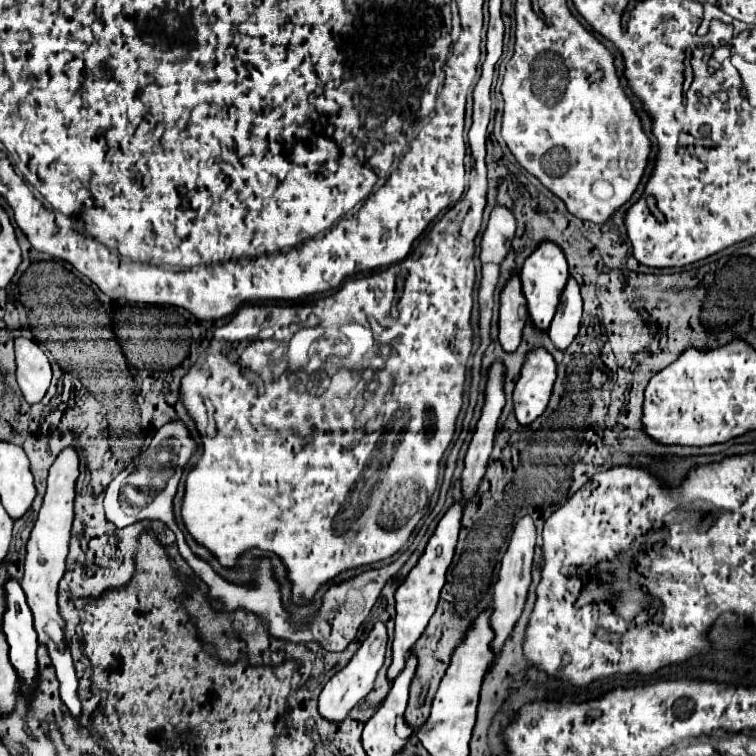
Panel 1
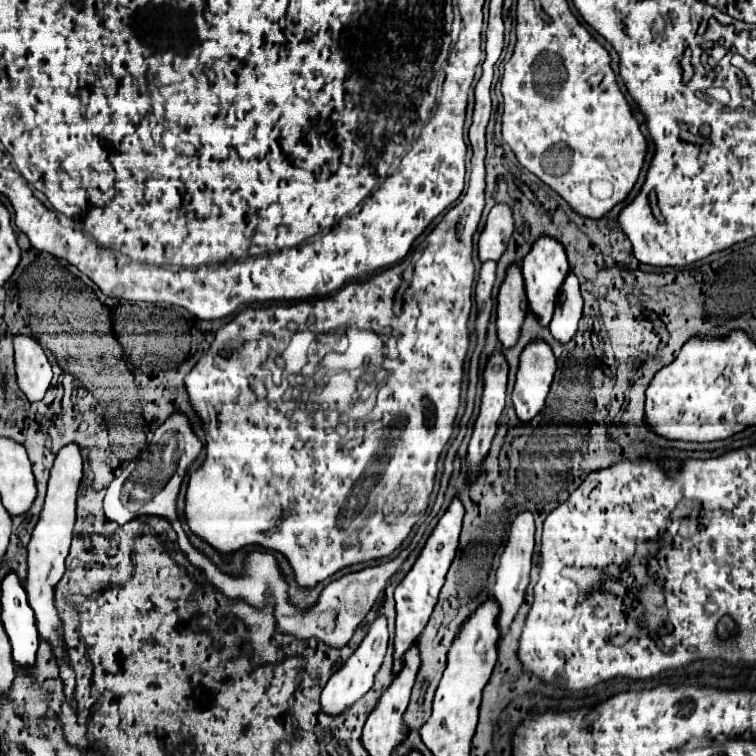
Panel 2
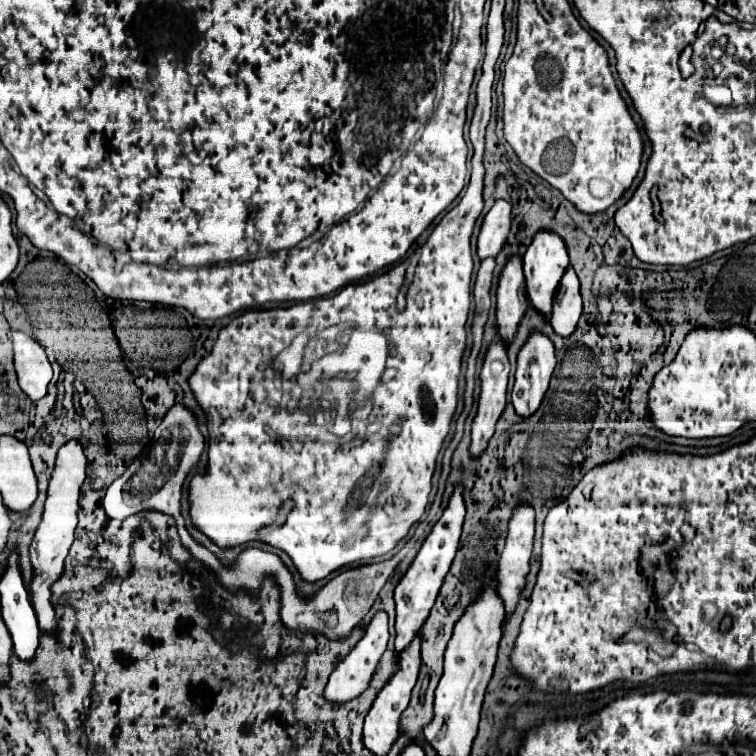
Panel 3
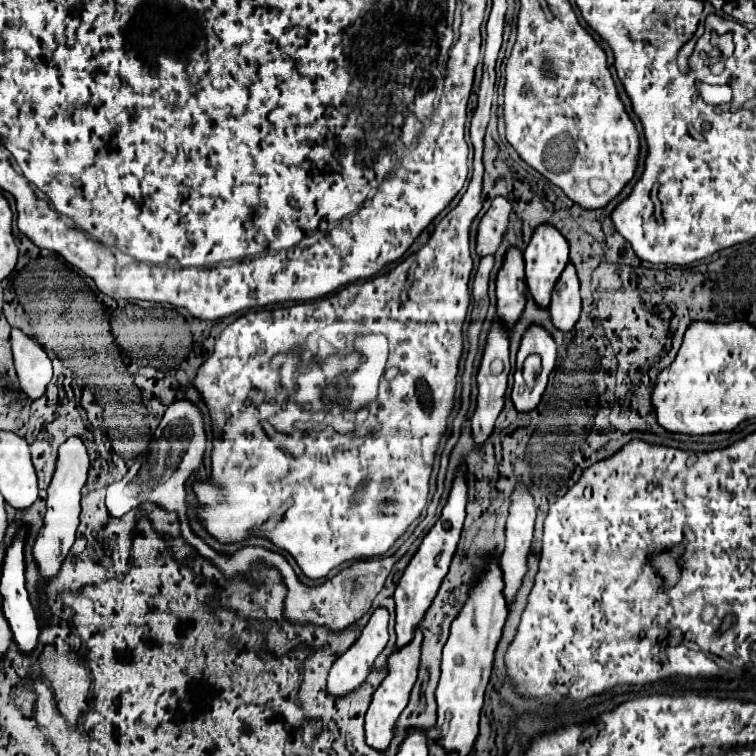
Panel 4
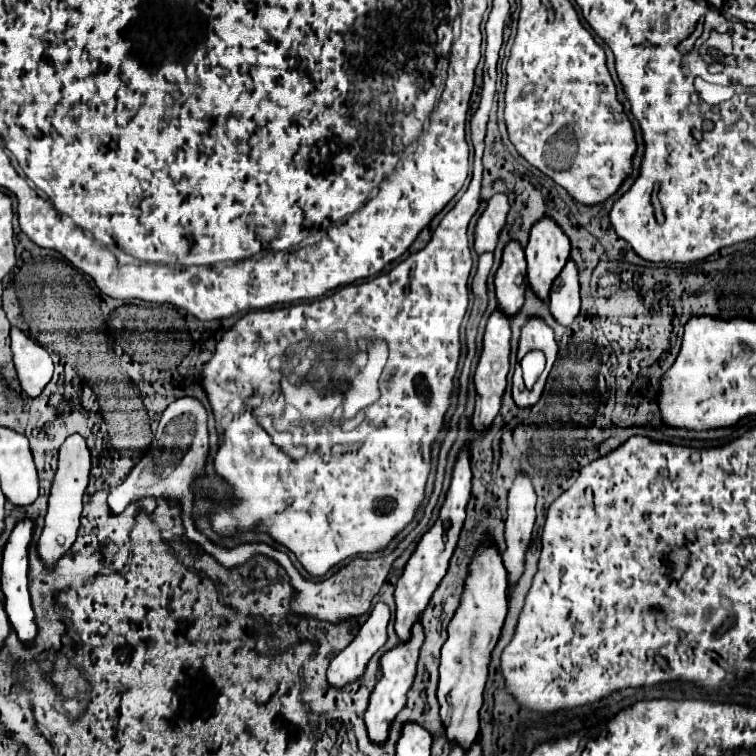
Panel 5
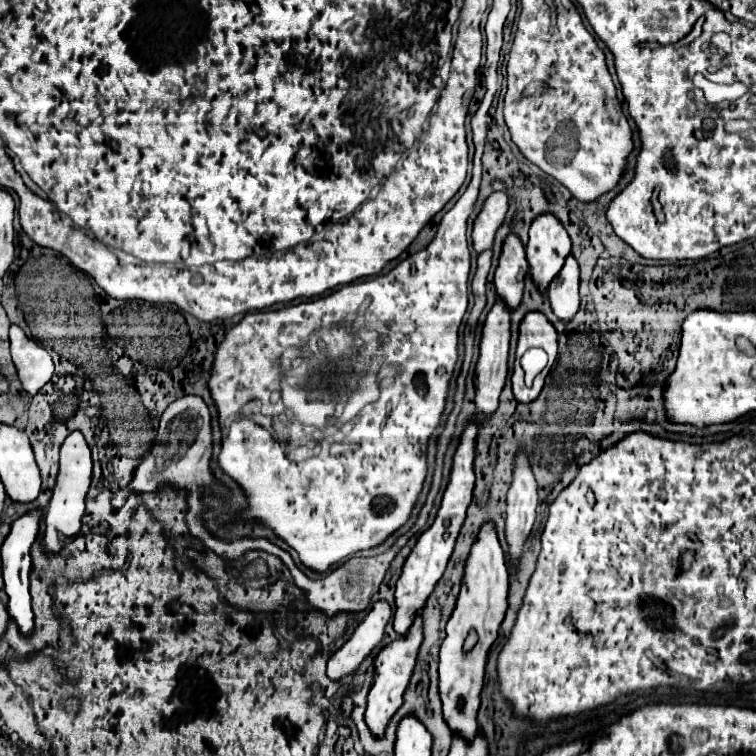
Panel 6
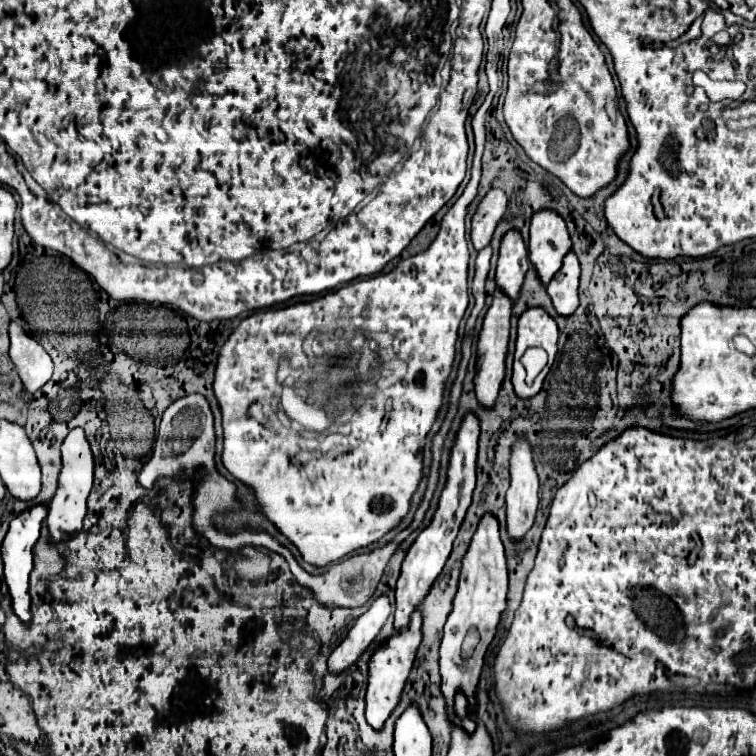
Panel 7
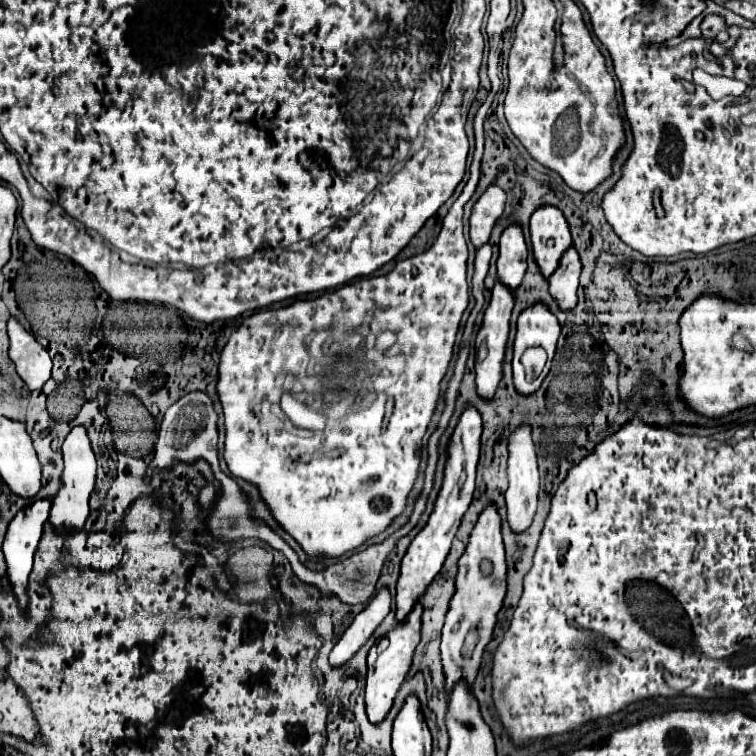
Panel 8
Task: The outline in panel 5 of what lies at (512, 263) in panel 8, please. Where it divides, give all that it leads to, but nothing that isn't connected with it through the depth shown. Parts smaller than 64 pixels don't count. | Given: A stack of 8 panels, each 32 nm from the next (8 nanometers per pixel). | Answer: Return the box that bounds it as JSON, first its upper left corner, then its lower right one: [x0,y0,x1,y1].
[496,242,526,318]

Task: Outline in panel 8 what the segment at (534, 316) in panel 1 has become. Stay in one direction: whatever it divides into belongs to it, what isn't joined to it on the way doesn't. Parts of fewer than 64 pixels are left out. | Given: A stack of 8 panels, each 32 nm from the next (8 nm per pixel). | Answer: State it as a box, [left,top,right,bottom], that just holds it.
[530,206,572,280]

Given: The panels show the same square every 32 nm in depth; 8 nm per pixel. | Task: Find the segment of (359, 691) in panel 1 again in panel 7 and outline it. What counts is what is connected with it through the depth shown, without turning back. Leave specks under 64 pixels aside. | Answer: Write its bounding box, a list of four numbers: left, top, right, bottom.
[328,596,392,676]

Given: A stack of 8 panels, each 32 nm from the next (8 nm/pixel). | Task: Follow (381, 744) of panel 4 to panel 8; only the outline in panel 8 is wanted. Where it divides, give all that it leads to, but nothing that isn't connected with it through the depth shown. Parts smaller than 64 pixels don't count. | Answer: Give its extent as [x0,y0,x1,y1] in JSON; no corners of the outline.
[366,604,422,724]

